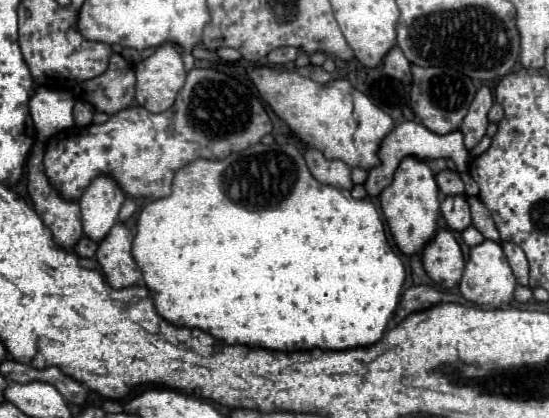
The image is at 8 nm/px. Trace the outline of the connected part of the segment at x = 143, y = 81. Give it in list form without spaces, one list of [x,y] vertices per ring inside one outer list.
[[[171,43],[161,45],[151,57],[137,63],[135,75],[135,99],[151,113],[163,113],[171,109],[187,77],[183,69],[183,59]]]

